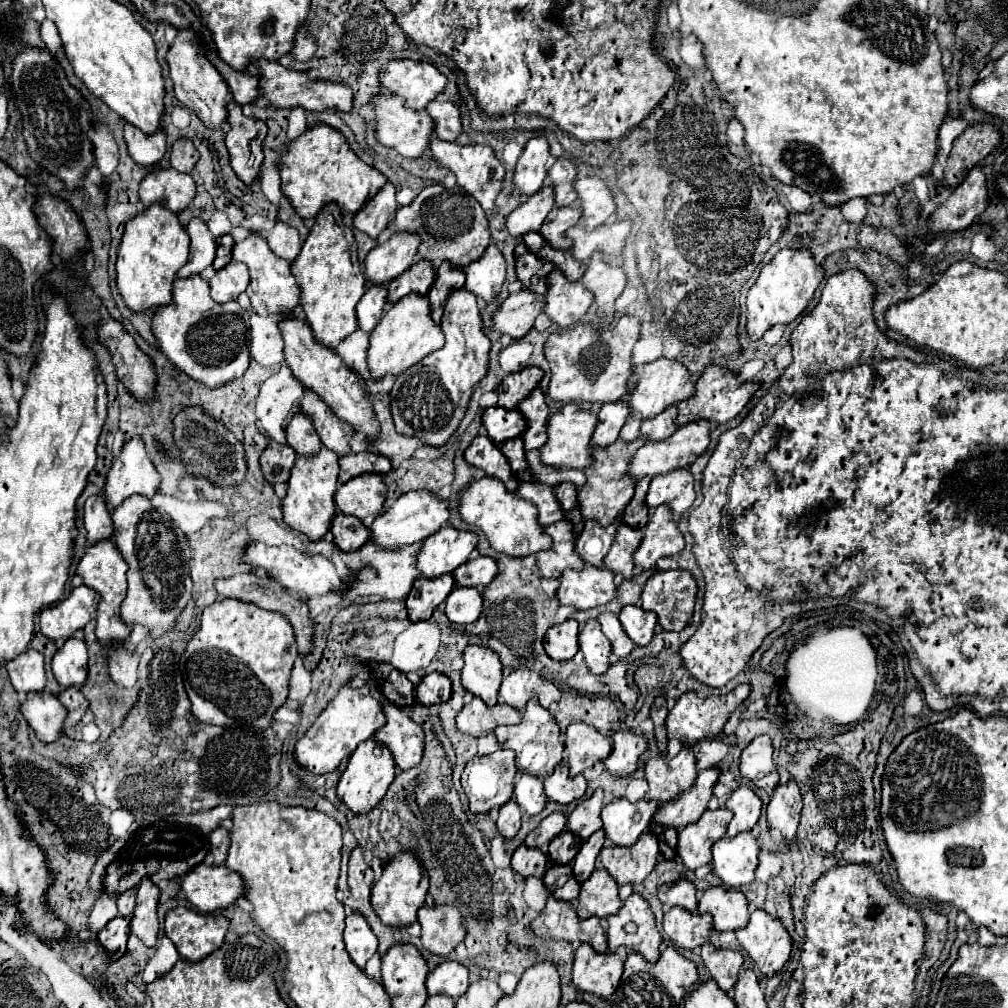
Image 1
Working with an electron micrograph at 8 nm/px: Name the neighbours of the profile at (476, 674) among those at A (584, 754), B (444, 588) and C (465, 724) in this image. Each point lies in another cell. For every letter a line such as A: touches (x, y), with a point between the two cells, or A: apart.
A: apart
B: apart
C: touches (485, 701)

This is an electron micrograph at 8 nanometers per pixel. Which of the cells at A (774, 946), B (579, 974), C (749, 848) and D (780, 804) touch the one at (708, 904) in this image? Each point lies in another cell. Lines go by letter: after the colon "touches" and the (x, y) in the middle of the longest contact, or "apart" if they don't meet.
A: touches (745, 925)
B: apart
C: touches (731, 888)
D: apart

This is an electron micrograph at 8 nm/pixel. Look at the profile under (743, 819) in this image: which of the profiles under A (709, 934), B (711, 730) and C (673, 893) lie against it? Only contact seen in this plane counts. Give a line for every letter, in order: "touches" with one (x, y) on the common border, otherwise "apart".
A: apart
B: apart
C: apart

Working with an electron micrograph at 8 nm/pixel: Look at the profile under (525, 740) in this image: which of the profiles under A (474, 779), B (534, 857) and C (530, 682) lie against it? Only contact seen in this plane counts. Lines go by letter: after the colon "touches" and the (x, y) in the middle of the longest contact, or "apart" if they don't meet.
A: touches (514, 757)
B: apart
C: touches (538, 701)

